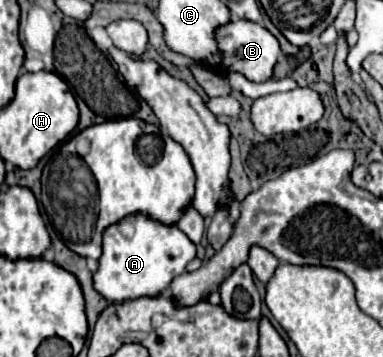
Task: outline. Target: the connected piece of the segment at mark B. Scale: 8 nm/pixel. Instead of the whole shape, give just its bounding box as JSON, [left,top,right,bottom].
[214,20,280,82]

